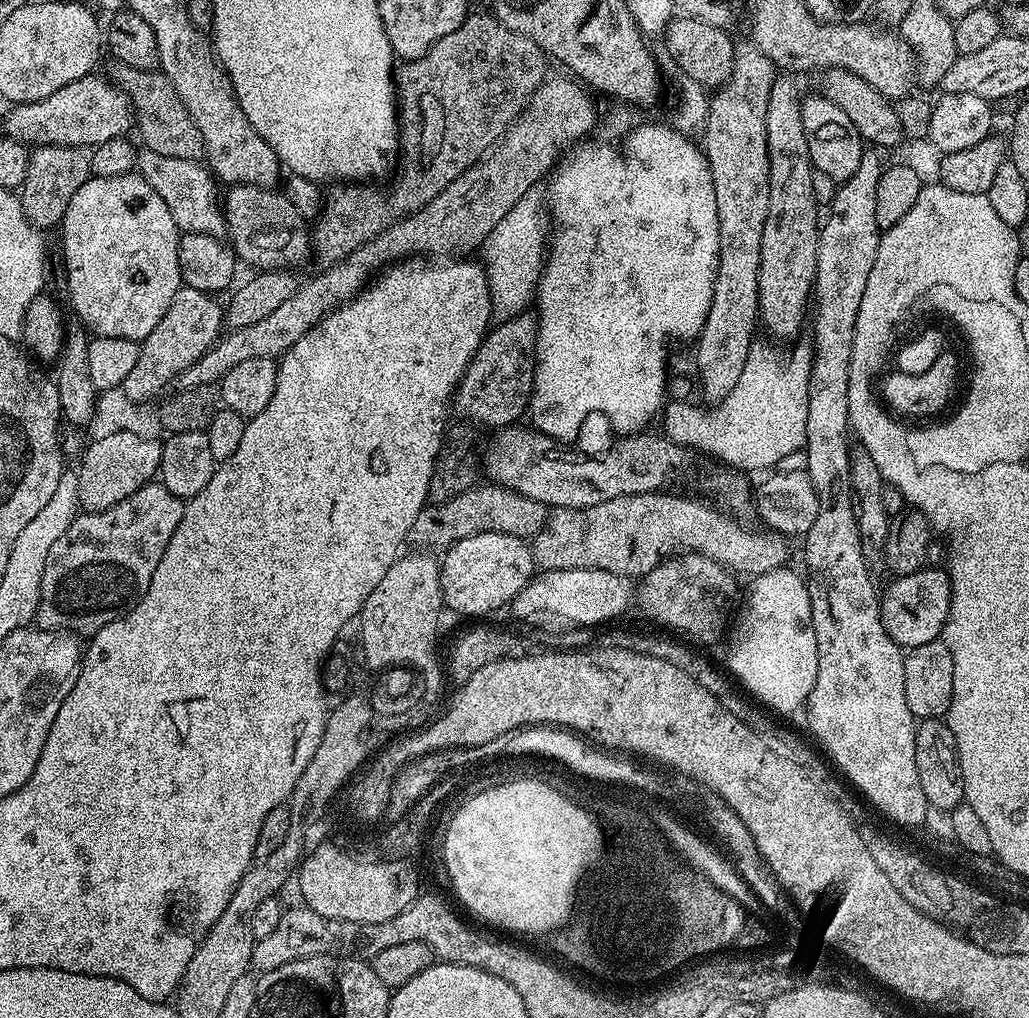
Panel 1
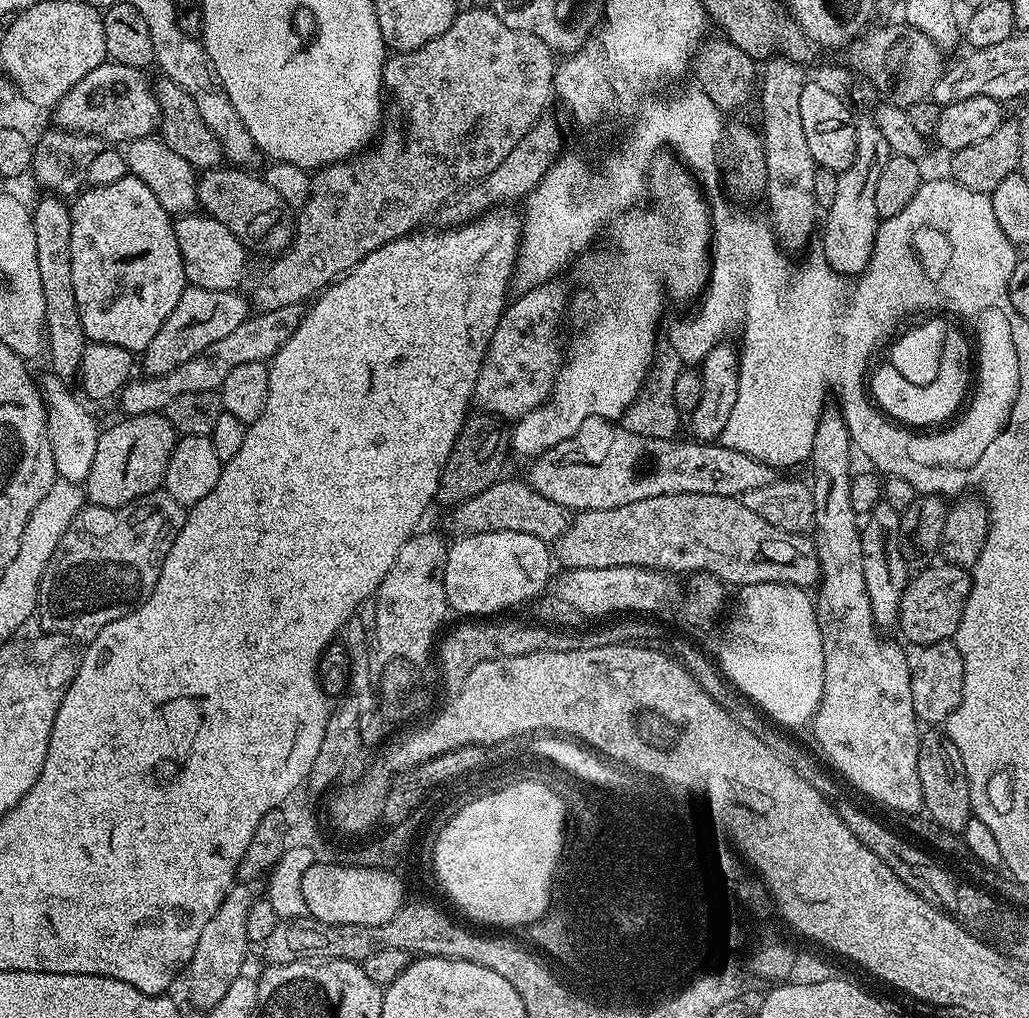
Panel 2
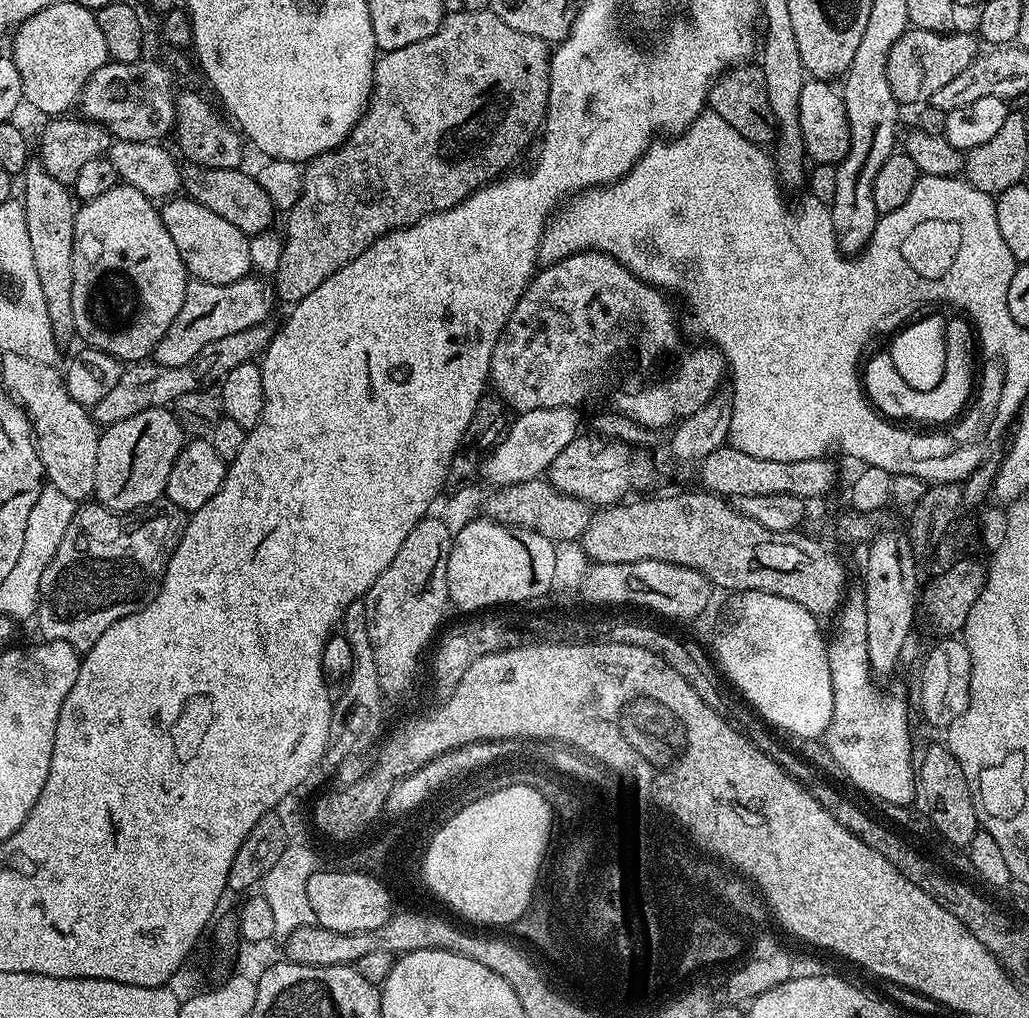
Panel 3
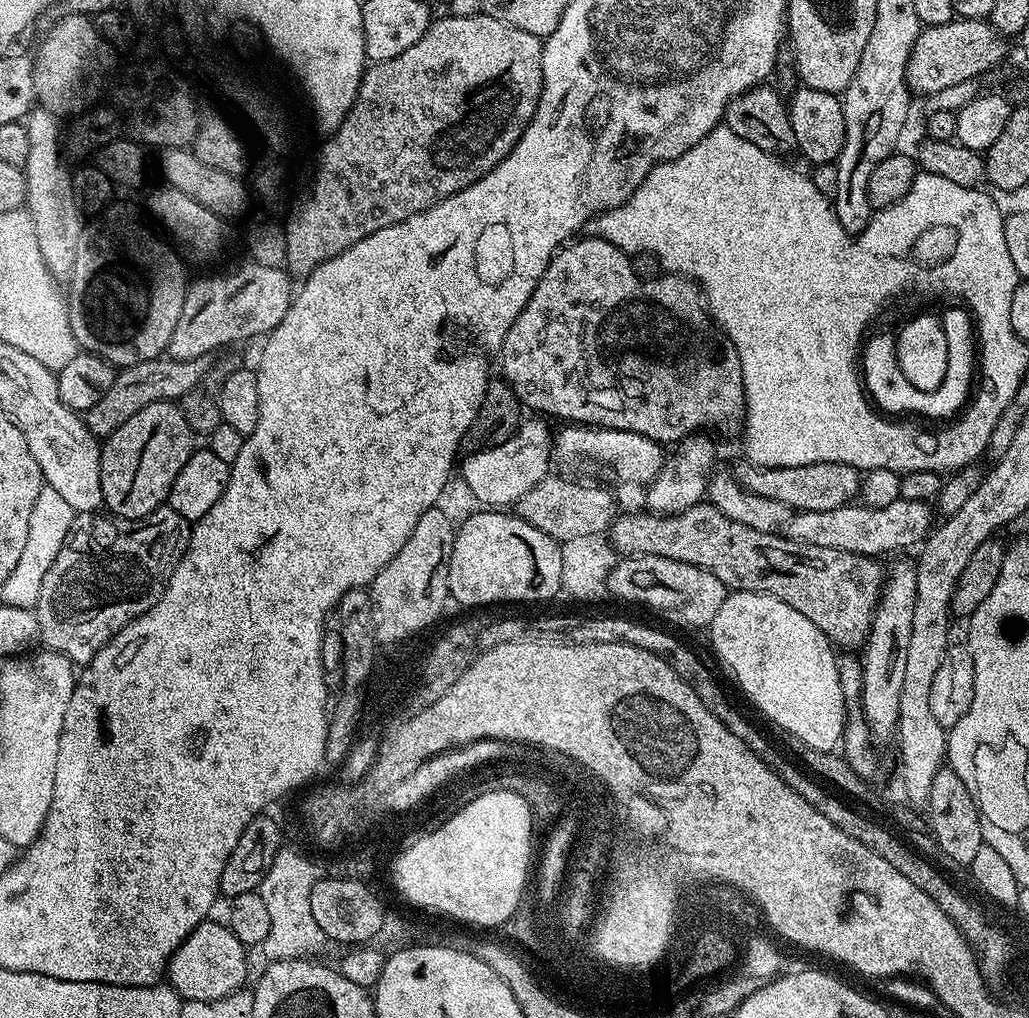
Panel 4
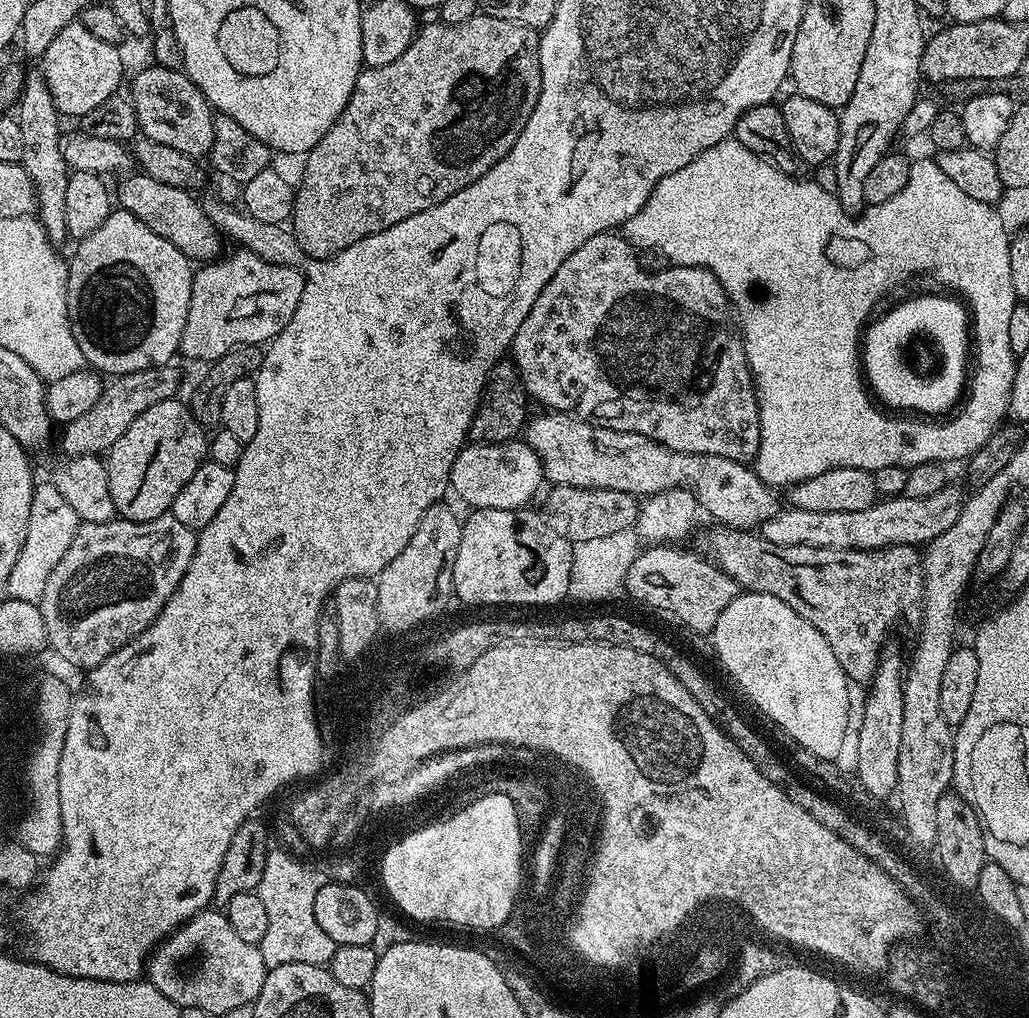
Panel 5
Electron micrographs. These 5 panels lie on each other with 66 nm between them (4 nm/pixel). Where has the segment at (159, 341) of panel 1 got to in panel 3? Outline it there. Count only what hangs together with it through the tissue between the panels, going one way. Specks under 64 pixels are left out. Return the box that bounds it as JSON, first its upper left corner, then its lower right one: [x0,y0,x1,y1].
[155,279,274,366]

